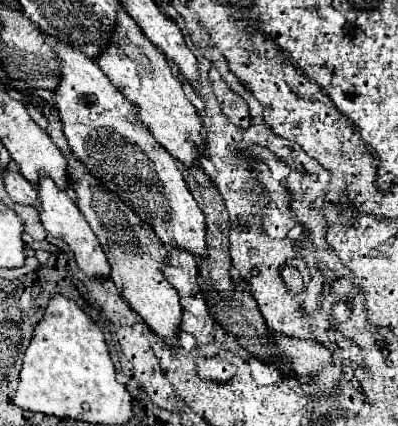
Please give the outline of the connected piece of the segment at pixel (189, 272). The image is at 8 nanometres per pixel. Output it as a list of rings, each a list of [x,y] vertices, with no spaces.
[[[168,250],[170,254],[170,266],[164,268],[164,274],[168,282],[178,290],[180,296],[198,296],[198,264],[196,258],[186,250]]]

